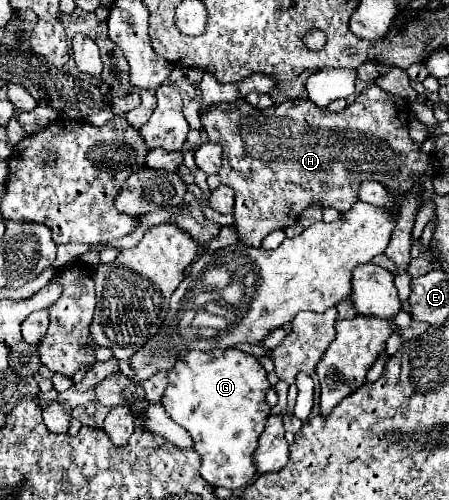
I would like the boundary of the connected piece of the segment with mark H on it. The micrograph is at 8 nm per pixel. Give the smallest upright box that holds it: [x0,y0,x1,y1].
[201,84,433,248]

